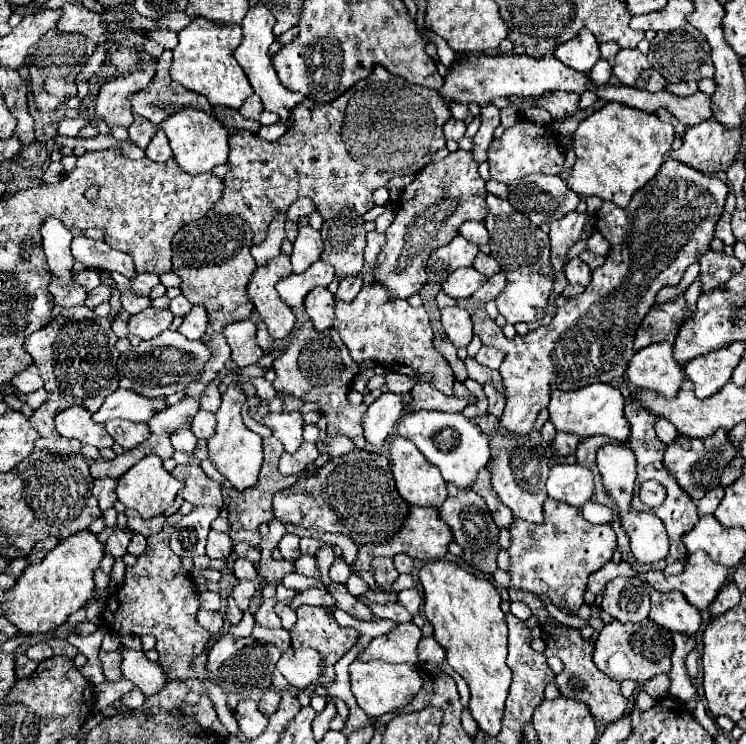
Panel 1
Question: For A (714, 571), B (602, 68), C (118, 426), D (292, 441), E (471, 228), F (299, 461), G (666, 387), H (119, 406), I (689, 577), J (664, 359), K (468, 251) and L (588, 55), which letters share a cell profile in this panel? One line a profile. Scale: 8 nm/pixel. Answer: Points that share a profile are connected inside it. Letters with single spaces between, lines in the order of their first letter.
A I
B
C
D
E
F
G J
H
K
L

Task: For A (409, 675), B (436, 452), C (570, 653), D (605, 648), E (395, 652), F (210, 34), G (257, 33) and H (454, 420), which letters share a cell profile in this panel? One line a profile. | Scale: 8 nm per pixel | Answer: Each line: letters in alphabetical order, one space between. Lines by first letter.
A
B H
C
D
E
F
G

